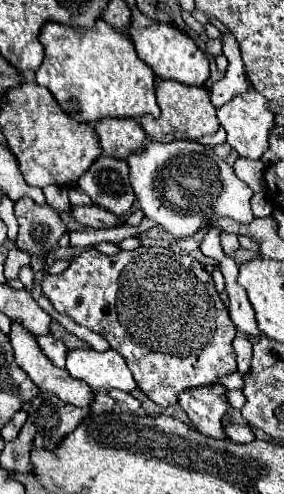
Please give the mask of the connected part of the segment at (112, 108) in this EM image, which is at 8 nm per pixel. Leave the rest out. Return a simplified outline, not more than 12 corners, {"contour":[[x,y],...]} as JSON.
{"contour":[[103,18],[47,22],[35,72],[73,120],[159,116],[153,70]]}

